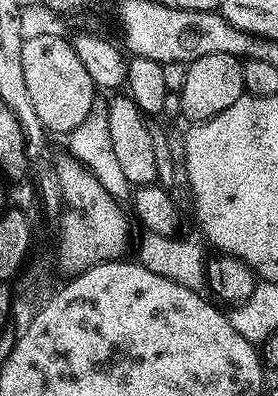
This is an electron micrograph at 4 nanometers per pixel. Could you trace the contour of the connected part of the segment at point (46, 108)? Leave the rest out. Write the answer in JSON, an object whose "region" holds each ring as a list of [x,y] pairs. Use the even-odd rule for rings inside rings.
{"region":[[[35,34],[24,37],[21,48],[22,75],[25,76],[26,91],[33,102],[33,109],[40,122],[52,135],[66,136],[89,116],[97,104],[97,88],[89,80],[89,72],[78,58],[74,45],[59,34]]]}

